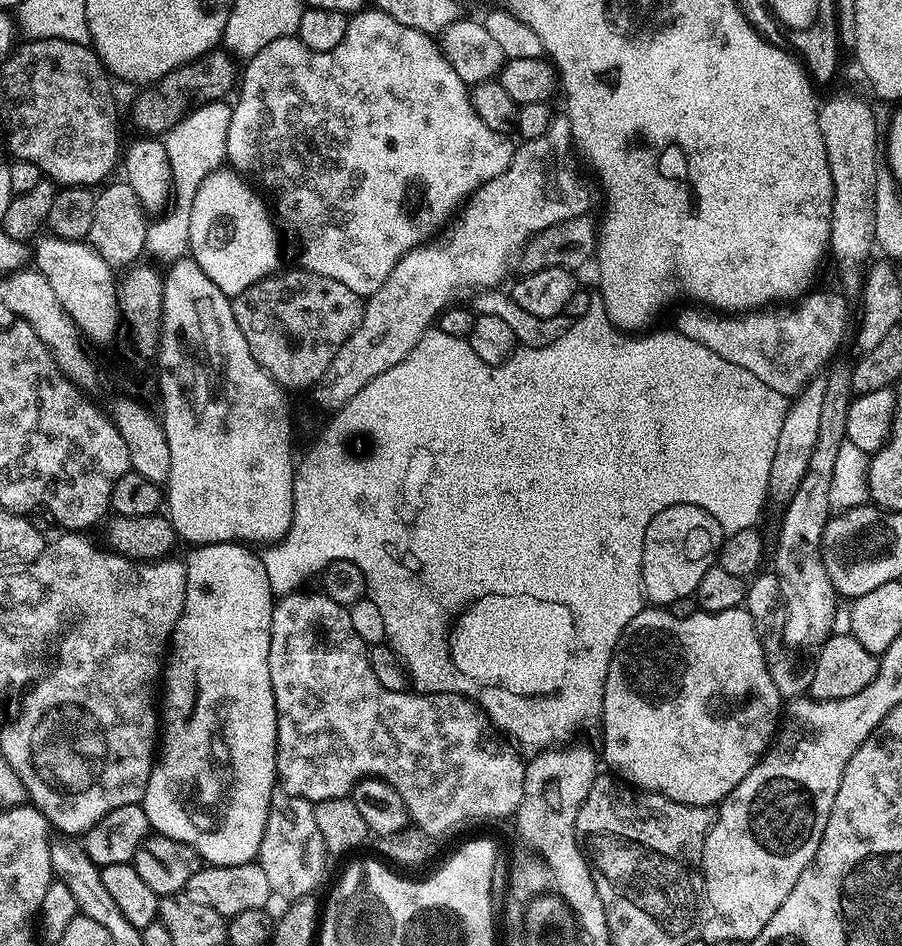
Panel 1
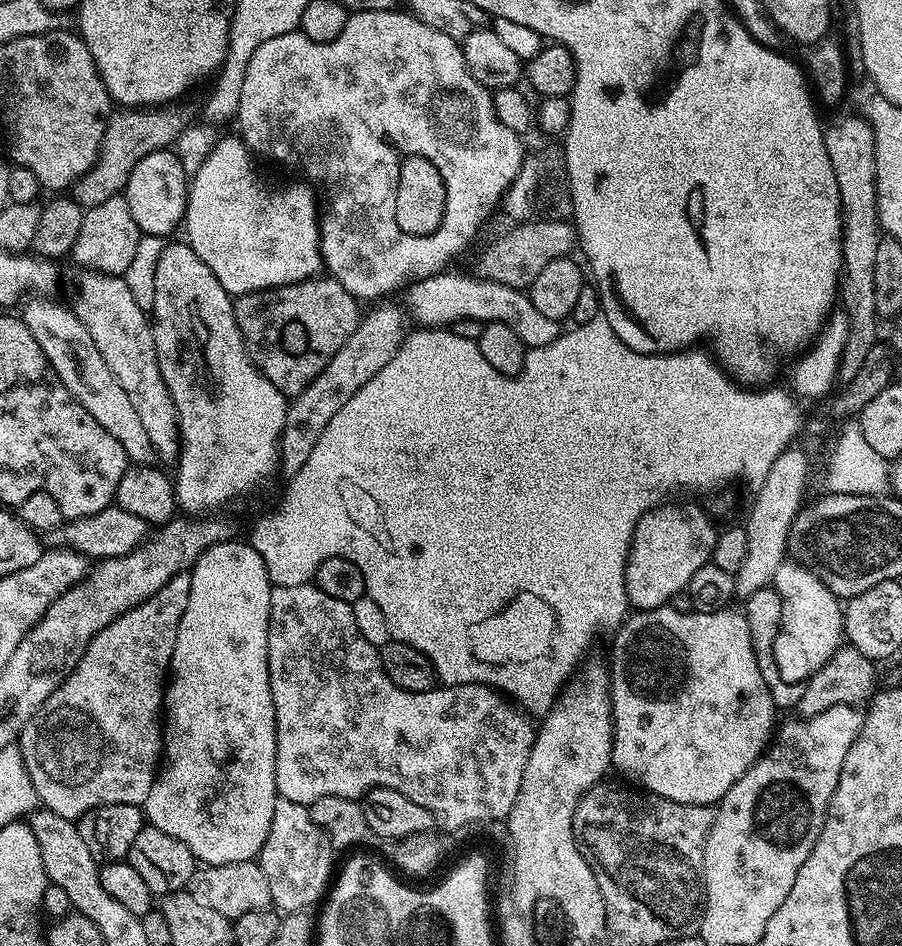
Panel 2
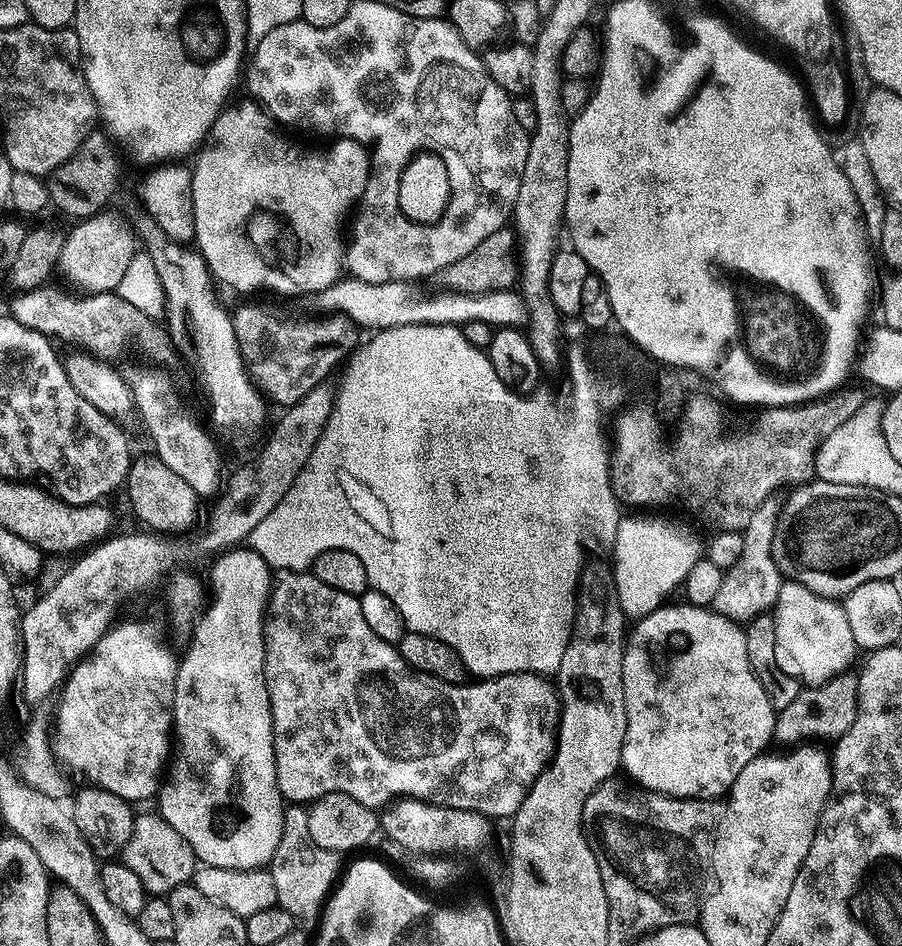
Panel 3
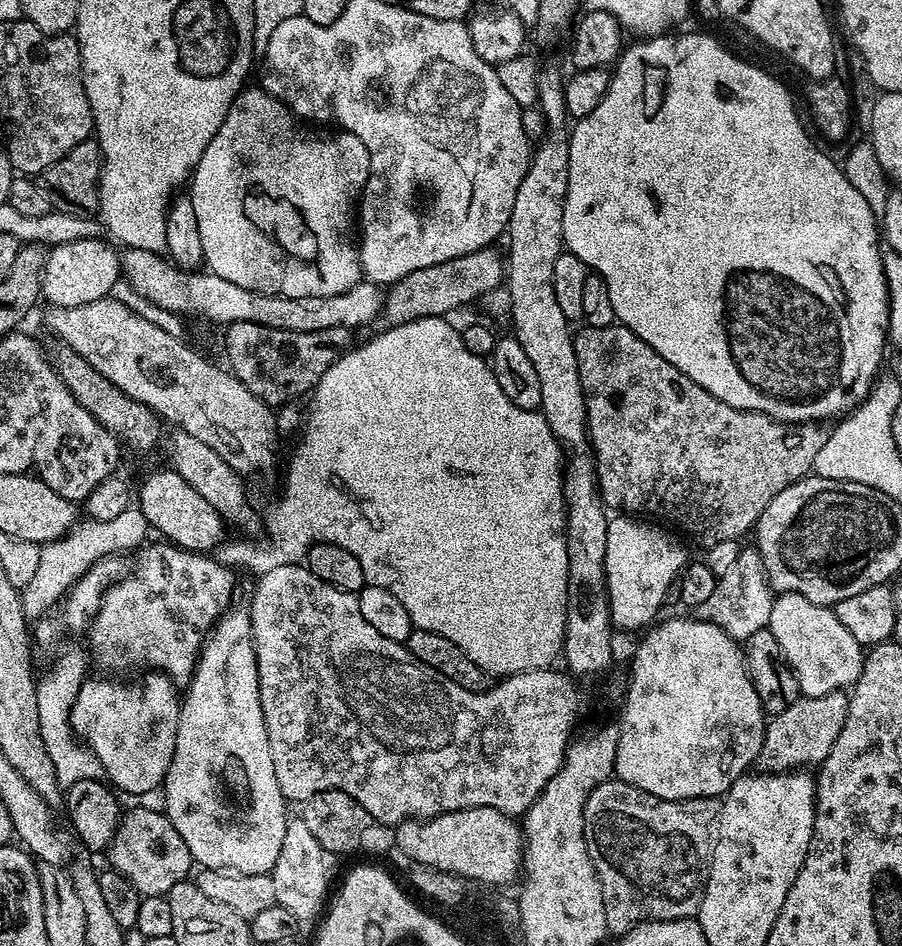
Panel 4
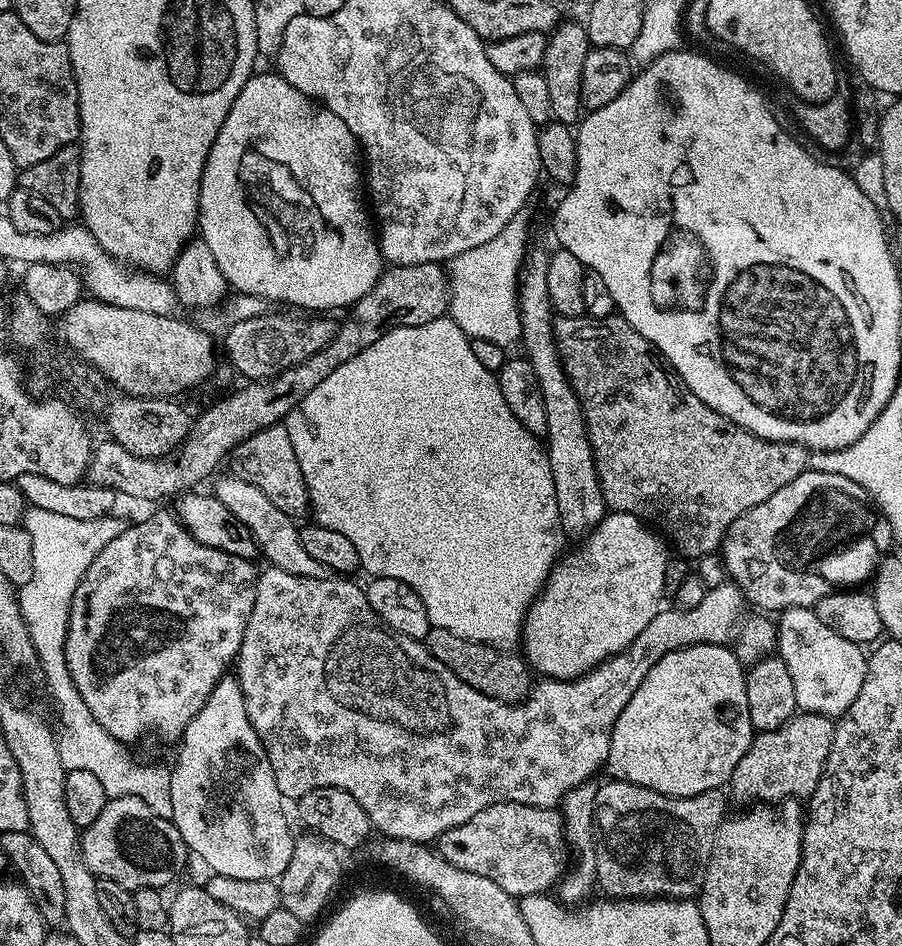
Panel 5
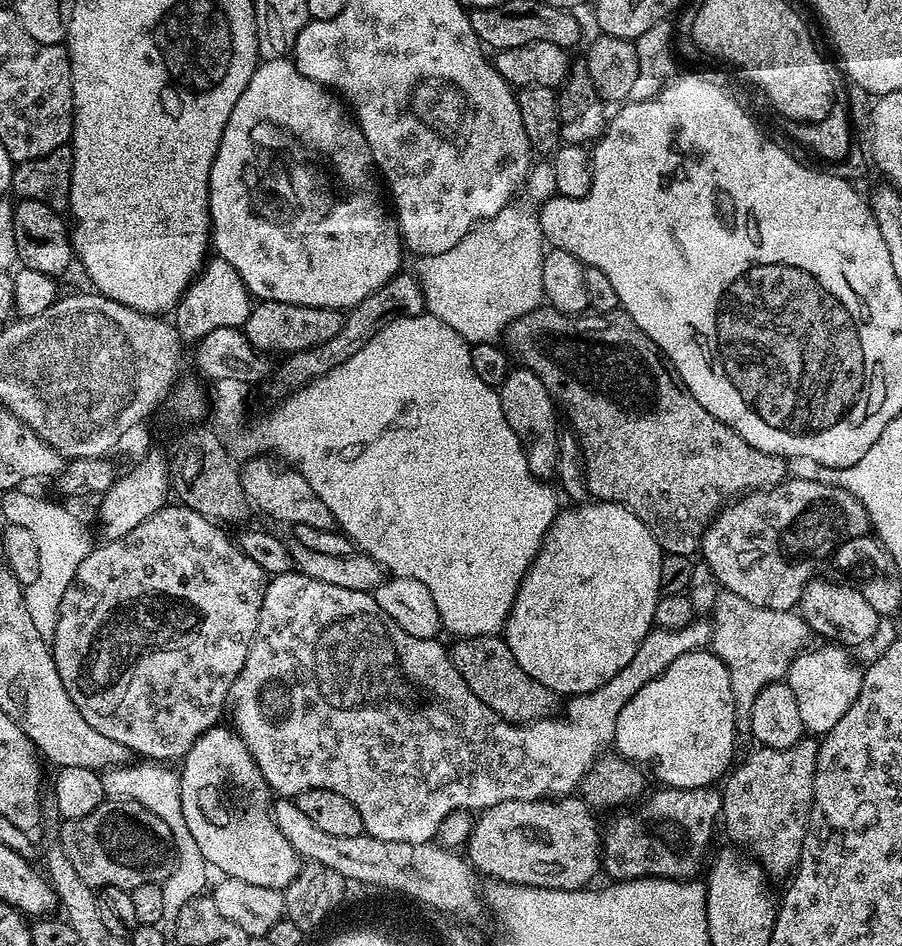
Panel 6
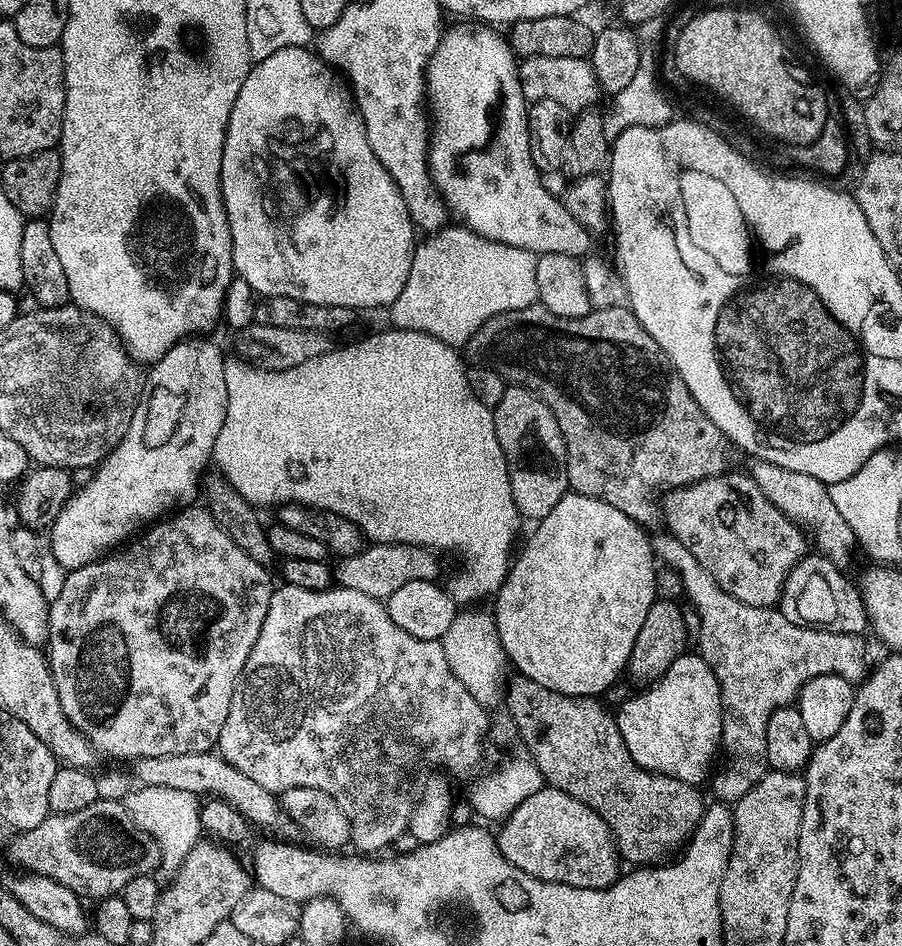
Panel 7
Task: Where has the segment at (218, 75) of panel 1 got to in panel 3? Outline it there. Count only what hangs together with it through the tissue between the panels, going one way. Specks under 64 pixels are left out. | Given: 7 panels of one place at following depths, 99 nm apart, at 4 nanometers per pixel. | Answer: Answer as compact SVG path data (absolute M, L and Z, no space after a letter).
M94 130L82 142L78 151L47 177L51 207L72 218L87 218L109 207L112 195L120 184L120 152L112 145L113 137L104 130Z

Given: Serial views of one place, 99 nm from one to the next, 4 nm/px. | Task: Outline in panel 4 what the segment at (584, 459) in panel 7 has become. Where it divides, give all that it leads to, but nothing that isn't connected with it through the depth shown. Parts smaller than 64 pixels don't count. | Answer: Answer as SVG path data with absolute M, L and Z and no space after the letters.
M614 323L610 326L598 326L597 328L581 327L581 332L575 333L572 345L574 354L578 358L578 374L582 378L582 390L586 402L586 414L588 415L588 438L590 451L596 461L596 480L600 483L600 496L609 509L624 514L644 514L649 512L657 521L669 520L673 529L681 528L692 540L697 540L705 549L714 546L714 542L730 542L740 540L744 535L755 529L758 518L766 506L770 506L770 498L774 494L782 494L786 486L803 480L817 467L822 446L826 446L829 429L823 423L813 422L811 424L783 424L780 420L771 420L761 412L751 412L730 406L714 394L702 390L702 386L695 384L678 366L666 362L658 350L654 350L638 334L634 334L626 325Z

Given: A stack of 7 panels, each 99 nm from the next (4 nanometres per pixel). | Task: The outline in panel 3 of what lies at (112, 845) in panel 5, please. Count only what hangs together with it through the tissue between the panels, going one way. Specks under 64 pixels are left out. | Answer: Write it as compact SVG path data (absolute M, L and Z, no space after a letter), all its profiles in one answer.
M155 811L139 813L132 827L130 838L122 853L123 863L138 874L139 881L148 894L163 897L178 886L189 883L196 872L198 861L190 842L170 826Z

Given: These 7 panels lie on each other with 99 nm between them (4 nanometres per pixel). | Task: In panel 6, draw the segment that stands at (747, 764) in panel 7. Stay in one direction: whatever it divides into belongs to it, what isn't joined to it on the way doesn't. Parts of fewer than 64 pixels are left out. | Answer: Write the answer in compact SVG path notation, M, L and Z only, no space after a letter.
M723 590L718 594L710 616L710 648L728 668L737 713L751 713L754 698L758 698L758 694L766 686L783 681L788 675L792 659L799 656L809 643L808 624L795 611L766 610L762 606L754 606L754 602L746 602L746 598L738 598L738 594Z

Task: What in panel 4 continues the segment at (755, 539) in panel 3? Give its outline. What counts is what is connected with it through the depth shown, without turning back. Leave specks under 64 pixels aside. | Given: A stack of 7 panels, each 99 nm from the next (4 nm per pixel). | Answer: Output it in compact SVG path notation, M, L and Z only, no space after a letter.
M744 546L740 549L738 559L727 568L726 574L717 579L714 594L710 594L707 602L702 602L698 616L730 634L732 640L743 642L755 631L768 627L773 599L774 593L768 584L768 575L764 572L759 552L755 547Z

